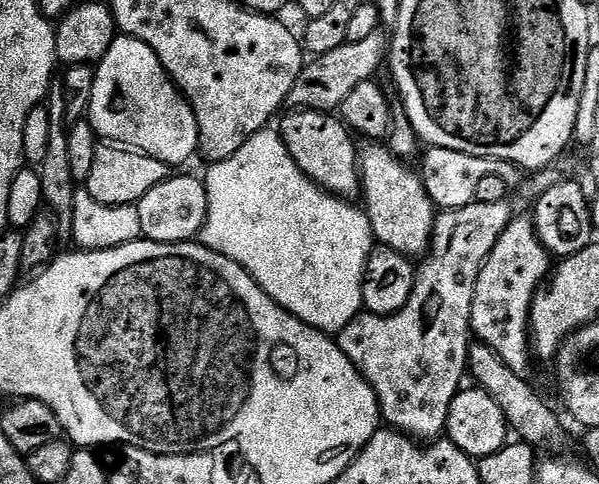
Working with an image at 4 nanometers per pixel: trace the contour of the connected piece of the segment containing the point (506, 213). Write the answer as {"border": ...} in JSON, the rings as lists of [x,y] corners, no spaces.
{"border":[[[472,201],[460,209],[443,209],[435,218],[435,230],[431,233],[431,248],[418,262],[413,283],[413,295],[401,311],[382,317],[376,313],[360,312],[358,317],[339,330],[337,340],[341,351],[357,367],[357,371],[373,387],[379,400],[382,420],[420,443],[434,443],[444,436],[449,407],[465,378],[468,376],[467,356],[473,344],[471,308],[477,279],[493,251],[497,239],[511,222],[513,210],[507,201],[497,204]]]}

